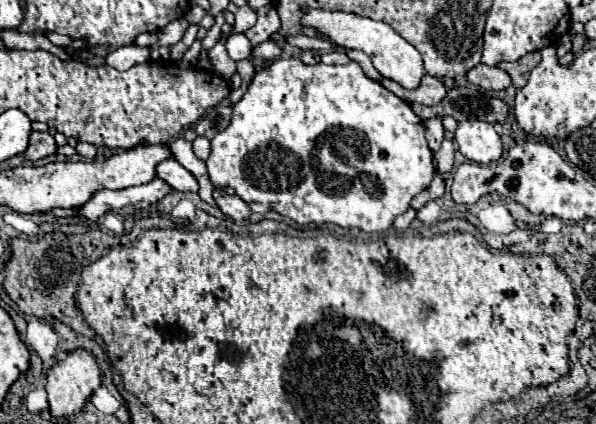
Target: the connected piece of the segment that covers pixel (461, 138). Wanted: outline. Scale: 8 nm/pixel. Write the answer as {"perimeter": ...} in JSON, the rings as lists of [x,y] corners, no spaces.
{"perimeter":[[[464,120],[458,124],[454,142],[458,150],[472,162],[490,164],[500,160],[504,146],[492,124],[482,120]]]}

